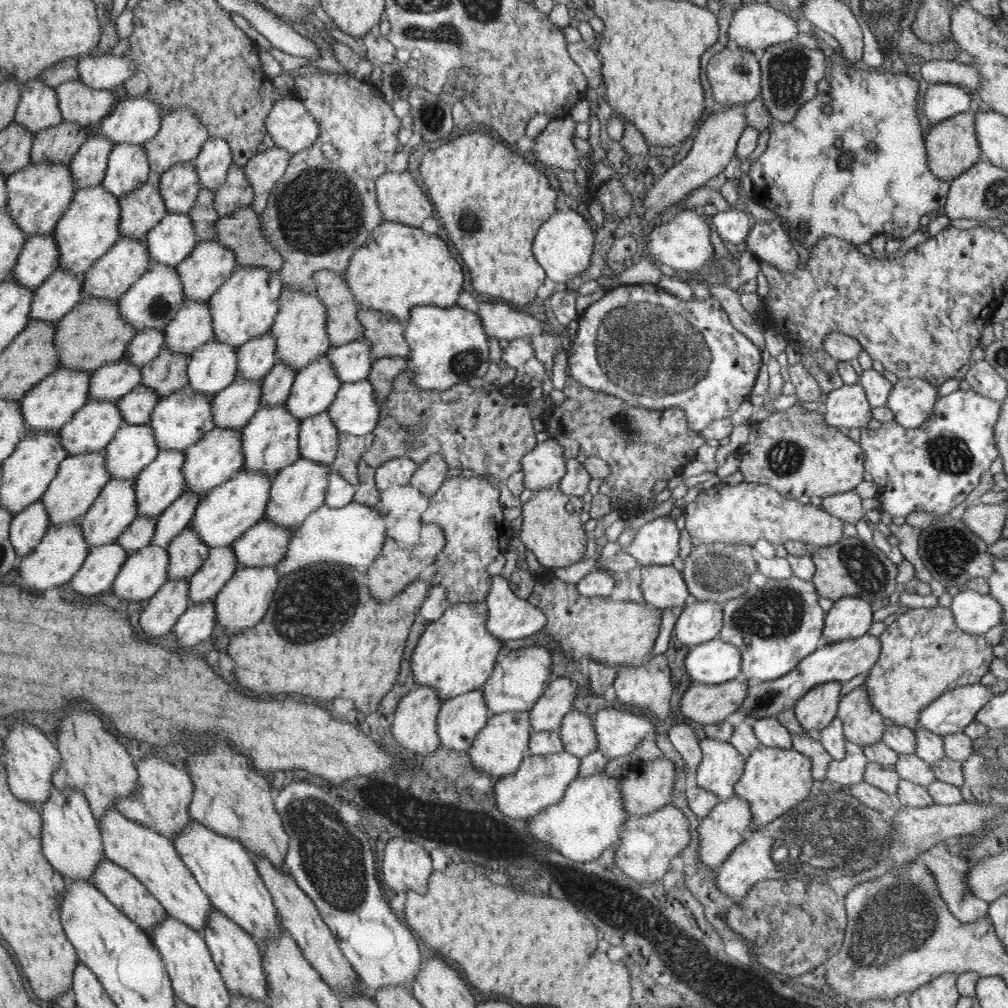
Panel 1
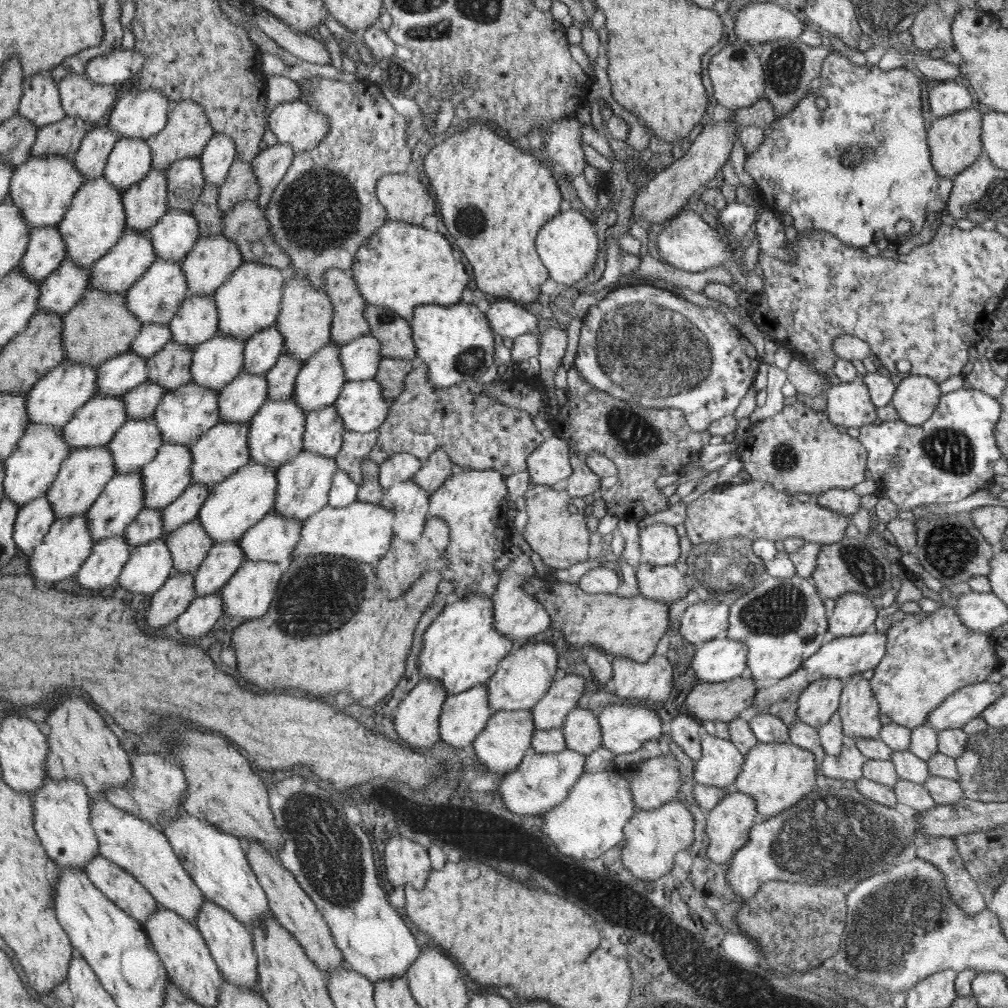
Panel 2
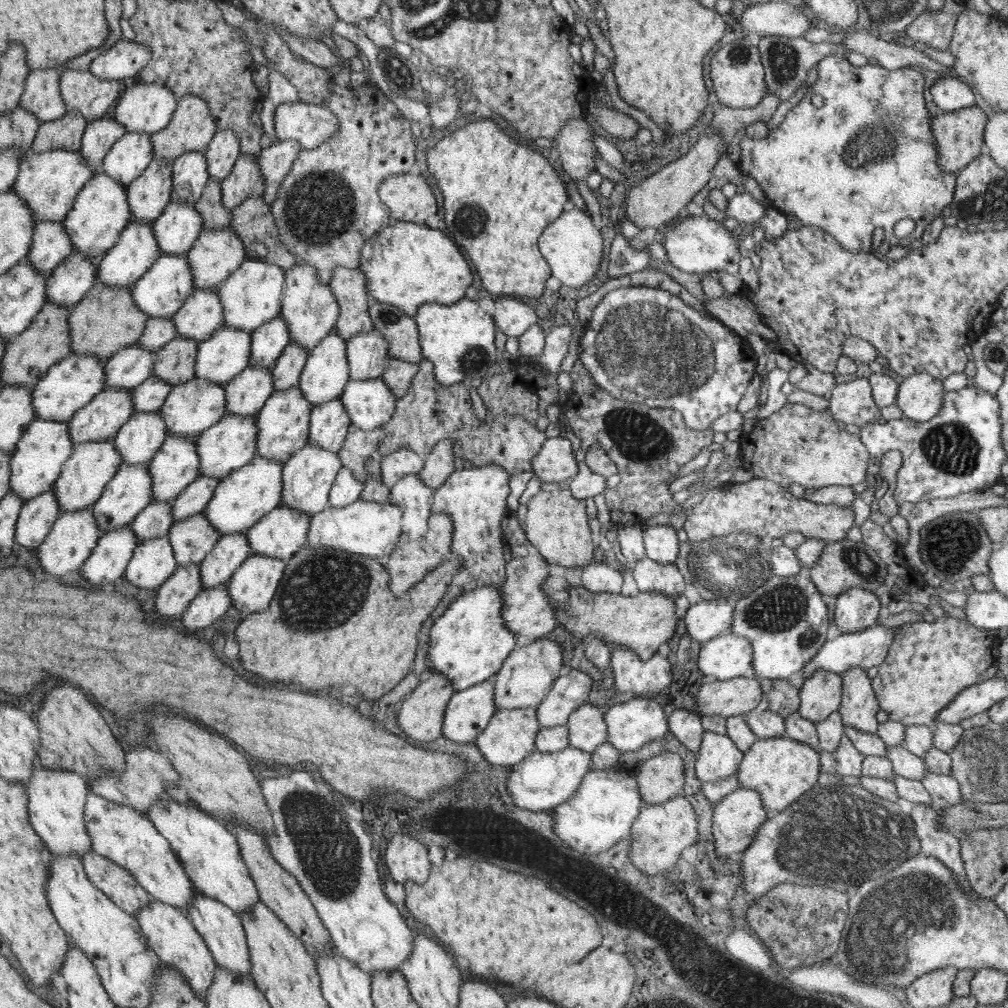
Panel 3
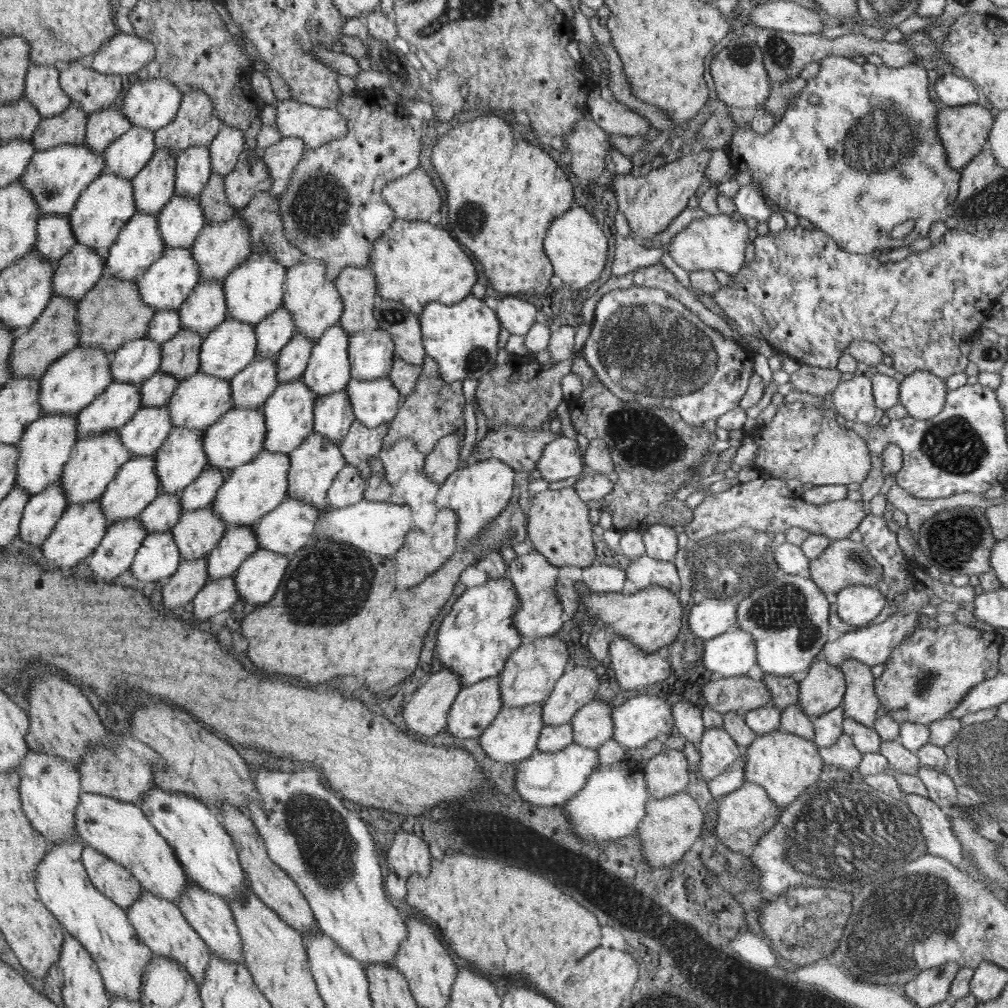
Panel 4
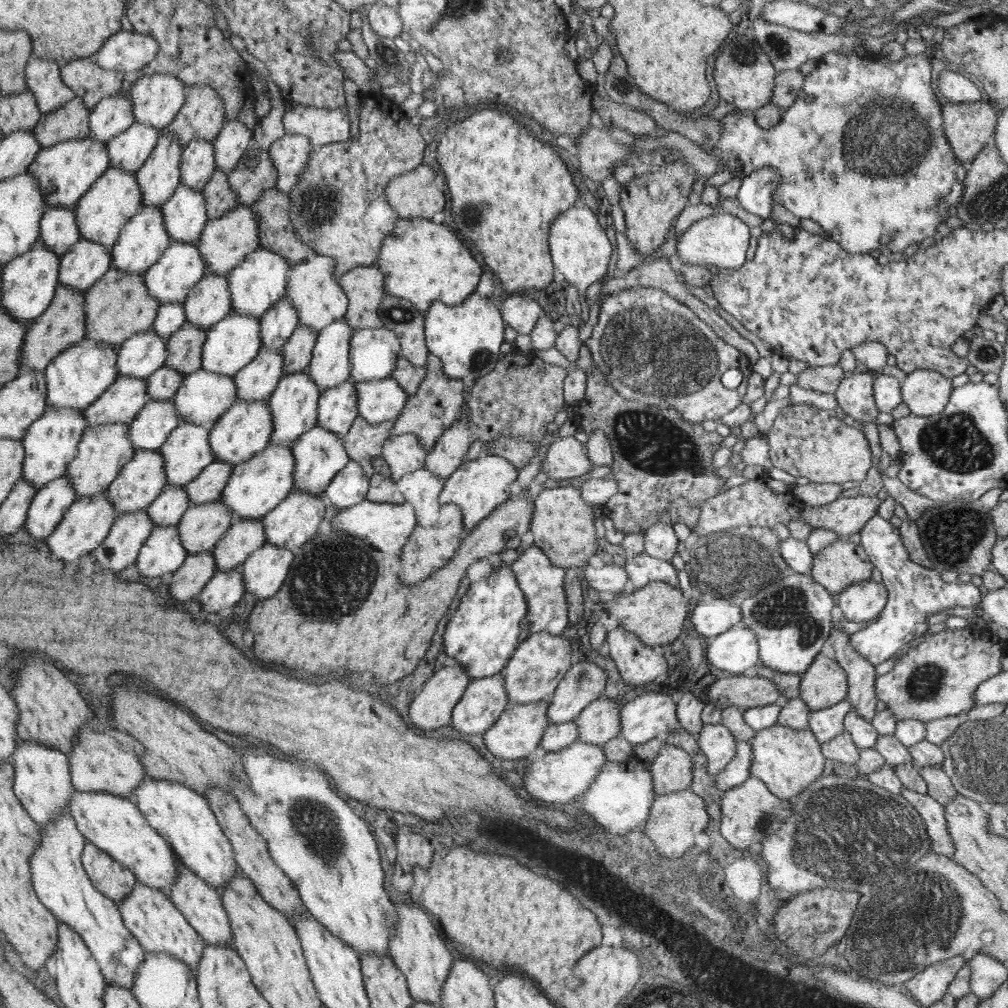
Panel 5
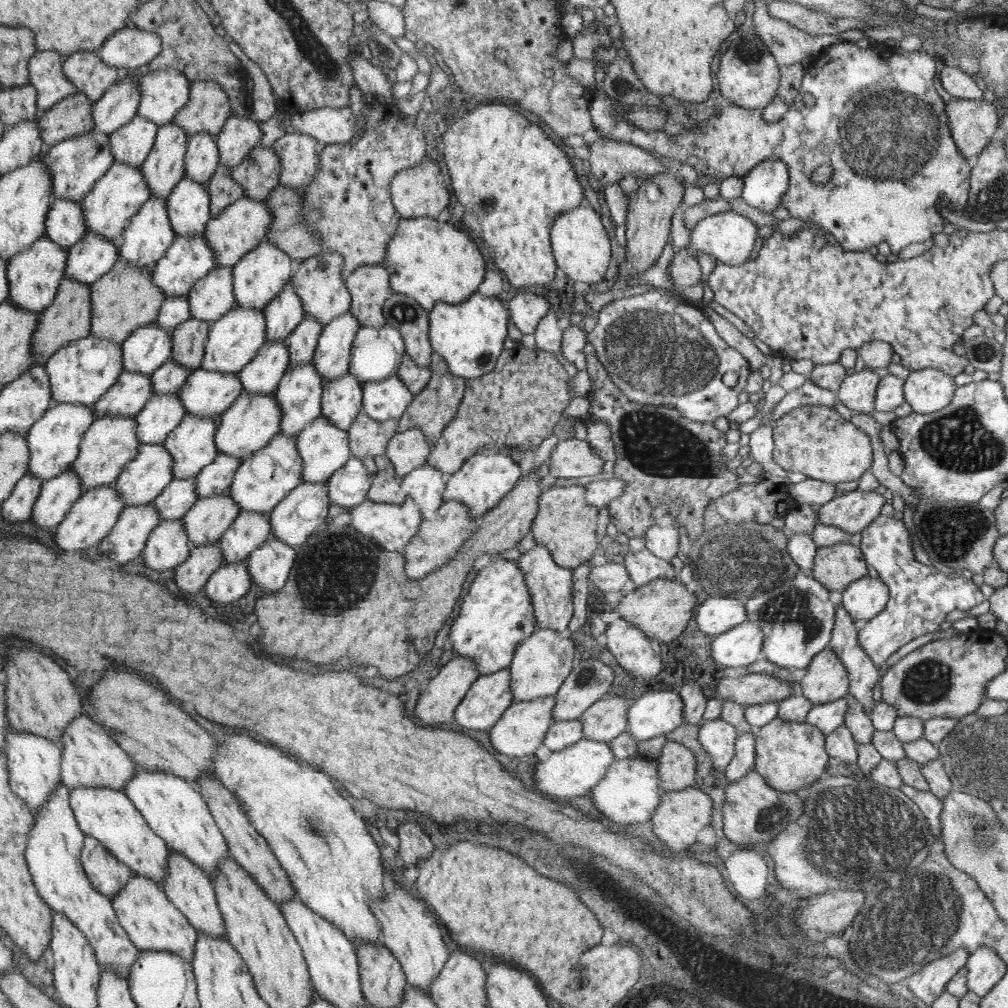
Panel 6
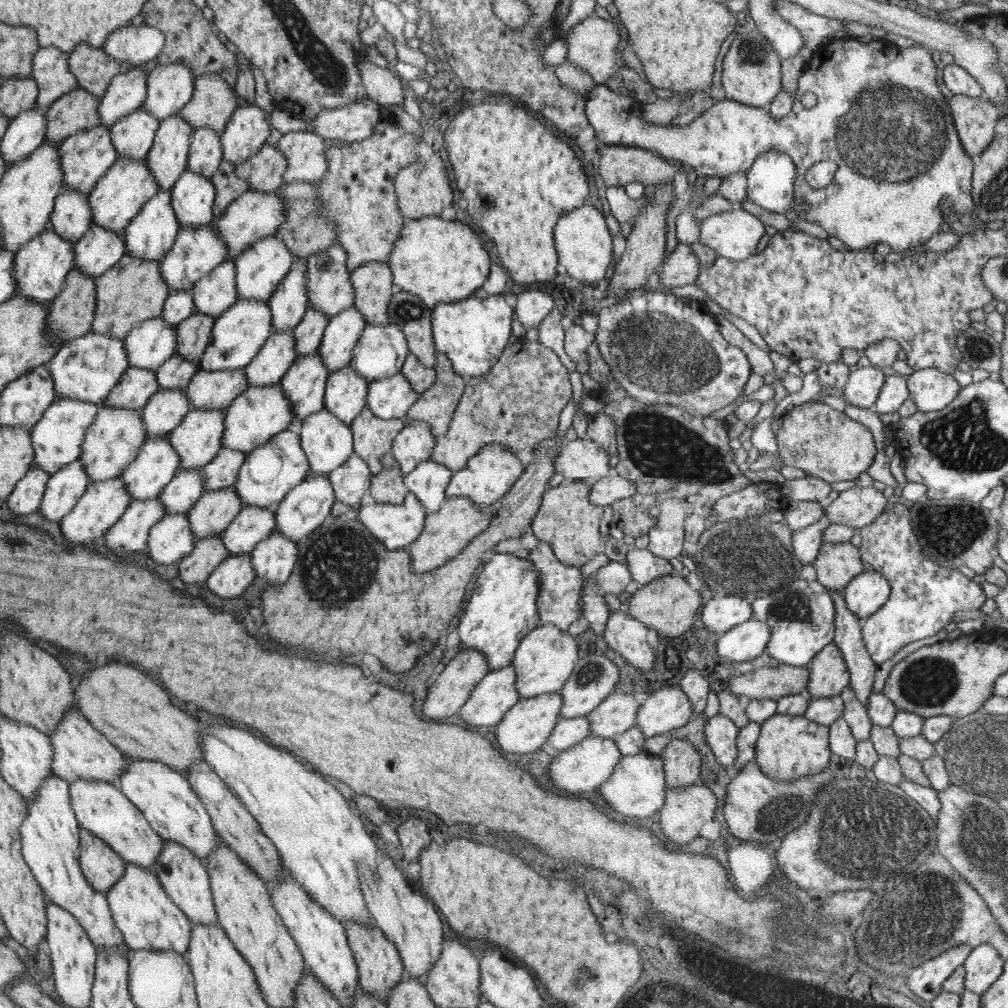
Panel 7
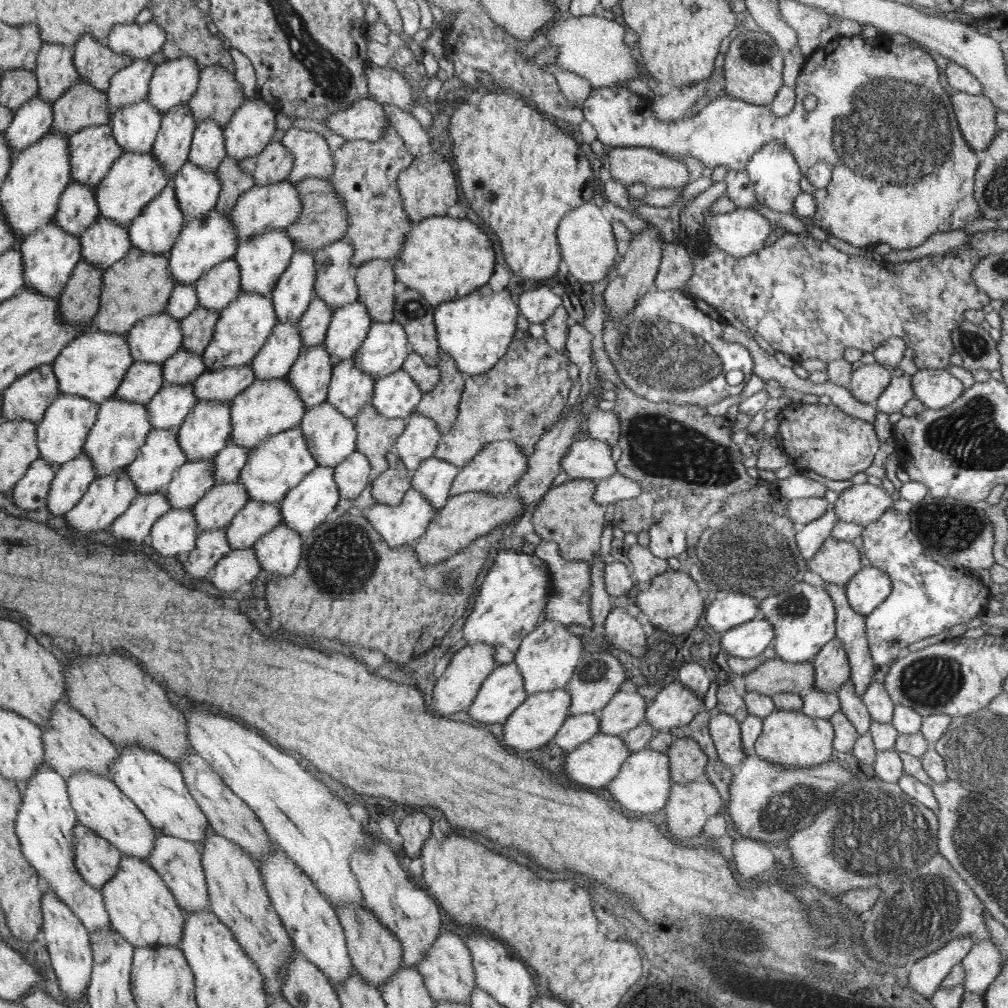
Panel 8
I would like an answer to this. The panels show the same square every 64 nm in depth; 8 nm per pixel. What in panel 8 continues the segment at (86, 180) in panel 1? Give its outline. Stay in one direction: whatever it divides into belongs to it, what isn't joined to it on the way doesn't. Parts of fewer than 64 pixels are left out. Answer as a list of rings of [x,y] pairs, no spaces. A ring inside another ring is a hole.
[[[133,60],[112,79],[112,85],[105,92],[109,96],[109,114],[112,116],[123,106],[132,105],[149,95],[150,80],[153,78],[155,65],[148,60]]]

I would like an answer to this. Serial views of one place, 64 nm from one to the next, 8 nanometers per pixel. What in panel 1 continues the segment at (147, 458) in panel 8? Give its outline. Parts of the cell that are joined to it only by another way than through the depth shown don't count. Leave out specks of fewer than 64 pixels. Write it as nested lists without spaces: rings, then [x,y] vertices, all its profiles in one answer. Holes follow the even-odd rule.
[[[110,479],[105,489],[101,491],[93,507],[80,518],[79,526],[82,534],[89,543],[90,549],[93,546],[104,546],[116,542],[129,526],[137,519],[137,492],[135,480],[130,479]]]

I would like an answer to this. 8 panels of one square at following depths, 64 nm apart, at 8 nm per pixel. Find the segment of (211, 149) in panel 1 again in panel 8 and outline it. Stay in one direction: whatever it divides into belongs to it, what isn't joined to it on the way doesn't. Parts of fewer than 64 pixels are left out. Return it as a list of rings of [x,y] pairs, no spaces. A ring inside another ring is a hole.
[[[260,98],[246,100],[241,108],[233,114],[232,120],[223,127],[225,133],[226,151],[230,158],[239,162],[262,153],[269,146],[270,138],[276,133],[274,124],[274,109],[268,102]]]

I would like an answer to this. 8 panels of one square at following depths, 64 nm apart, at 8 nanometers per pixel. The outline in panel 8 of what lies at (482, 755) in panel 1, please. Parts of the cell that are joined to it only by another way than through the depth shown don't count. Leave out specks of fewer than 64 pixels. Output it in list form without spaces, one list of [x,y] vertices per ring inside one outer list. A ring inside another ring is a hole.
[[[566,688],[527,696],[526,700],[502,724],[506,746],[515,748],[517,752],[536,752],[537,754],[542,749],[542,744],[550,742],[561,726],[565,724],[568,706],[572,705],[572,700],[573,698]]]

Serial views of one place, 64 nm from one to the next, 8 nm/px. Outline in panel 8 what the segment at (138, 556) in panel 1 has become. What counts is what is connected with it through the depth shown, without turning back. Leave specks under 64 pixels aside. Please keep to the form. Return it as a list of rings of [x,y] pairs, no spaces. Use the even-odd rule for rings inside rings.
[[[191,508],[169,509],[150,530],[150,545],[164,558],[182,559],[196,548],[197,520]]]

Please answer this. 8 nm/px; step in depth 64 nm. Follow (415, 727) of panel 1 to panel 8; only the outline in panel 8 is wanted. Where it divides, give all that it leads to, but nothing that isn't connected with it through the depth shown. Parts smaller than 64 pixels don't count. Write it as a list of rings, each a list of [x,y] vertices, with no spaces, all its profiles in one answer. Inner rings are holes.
[[[467,644],[456,651],[446,671],[436,681],[432,712],[440,714],[440,716],[448,716],[448,714],[456,714],[456,712],[462,712],[462,710],[466,711],[474,702],[489,674],[492,674],[493,670],[497,668],[497,665],[494,648],[488,646],[488,644]]]

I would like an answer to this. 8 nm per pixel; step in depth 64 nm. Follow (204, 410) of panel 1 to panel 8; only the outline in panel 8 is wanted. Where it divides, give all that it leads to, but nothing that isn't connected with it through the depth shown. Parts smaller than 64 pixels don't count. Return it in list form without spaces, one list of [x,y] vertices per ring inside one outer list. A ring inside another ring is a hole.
[[[250,364],[226,367],[217,371],[204,371],[194,382],[198,401],[232,401],[256,380]]]

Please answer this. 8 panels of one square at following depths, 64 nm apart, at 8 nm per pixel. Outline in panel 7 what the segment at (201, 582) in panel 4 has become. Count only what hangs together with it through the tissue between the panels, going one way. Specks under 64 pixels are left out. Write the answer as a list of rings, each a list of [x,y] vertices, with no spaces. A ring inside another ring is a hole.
[[[221,535],[197,539],[193,553],[179,562],[180,578],[186,584],[206,582],[212,571],[229,557],[228,551]]]

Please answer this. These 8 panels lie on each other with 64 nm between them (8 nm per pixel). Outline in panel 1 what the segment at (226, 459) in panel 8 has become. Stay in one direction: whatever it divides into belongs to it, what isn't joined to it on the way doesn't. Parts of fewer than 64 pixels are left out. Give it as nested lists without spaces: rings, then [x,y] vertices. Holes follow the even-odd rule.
[[[184,492],[165,512],[160,513],[156,520],[156,533],[151,544],[167,548],[173,540],[189,527],[194,512],[203,500],[203,496]]]

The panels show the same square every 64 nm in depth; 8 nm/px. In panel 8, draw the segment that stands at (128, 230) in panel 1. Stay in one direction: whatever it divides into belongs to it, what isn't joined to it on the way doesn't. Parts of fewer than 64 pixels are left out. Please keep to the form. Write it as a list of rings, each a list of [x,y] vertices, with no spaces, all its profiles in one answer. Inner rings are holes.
[[[188,103],[170,109],[164,116],[161,132],[151,153],[170,180],[189,162],[196,123]]]

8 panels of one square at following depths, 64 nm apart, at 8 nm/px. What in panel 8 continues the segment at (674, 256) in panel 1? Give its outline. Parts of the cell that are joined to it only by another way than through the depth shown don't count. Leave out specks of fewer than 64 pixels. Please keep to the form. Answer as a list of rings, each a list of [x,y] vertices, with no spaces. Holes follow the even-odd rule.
[[[736,208],[726,214],[712,215],[712,218],[706,220],[706,226],[703,227],[701,234],[712,246],[726,251],[737,259],[742,259],[742,256],[748,256],[752,252],[757,253],[760,248],[764,248],[764,240],[771,235],[770,232],[772,228],[765,215],[754,209]]]

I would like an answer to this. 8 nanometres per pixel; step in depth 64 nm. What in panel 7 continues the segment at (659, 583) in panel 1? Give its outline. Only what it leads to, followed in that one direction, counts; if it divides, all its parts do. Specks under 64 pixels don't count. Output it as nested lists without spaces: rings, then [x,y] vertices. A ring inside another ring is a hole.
[[[630,547],[626,554],[627,568],[631,579],[646,584],[656,578],[672,575],[673,567],[668,560],[652,555],[648,548],[640,549]]]

